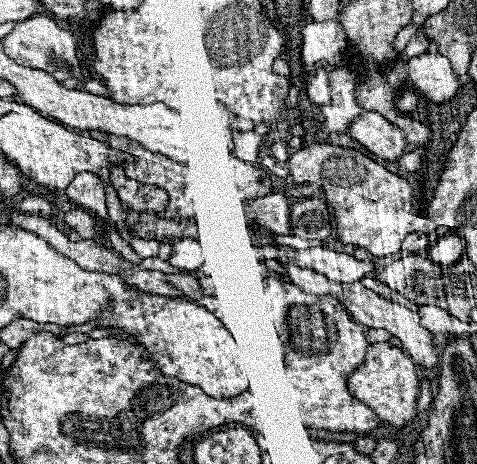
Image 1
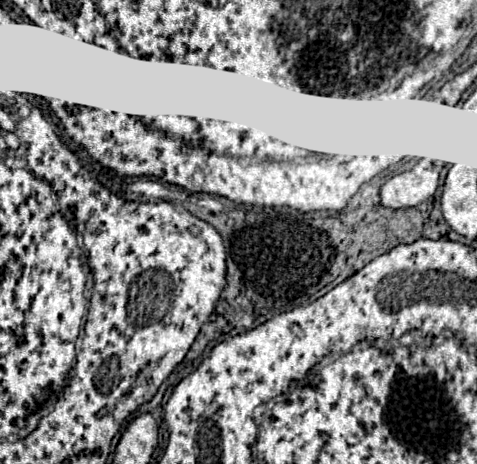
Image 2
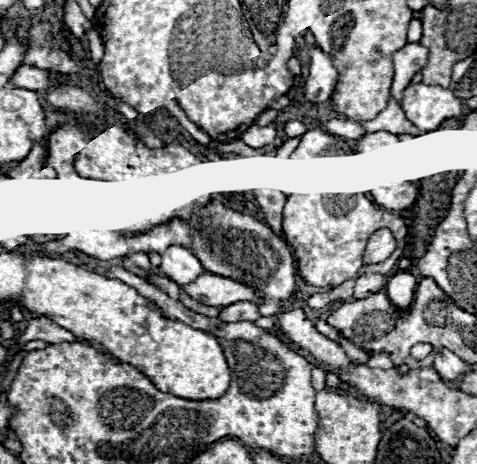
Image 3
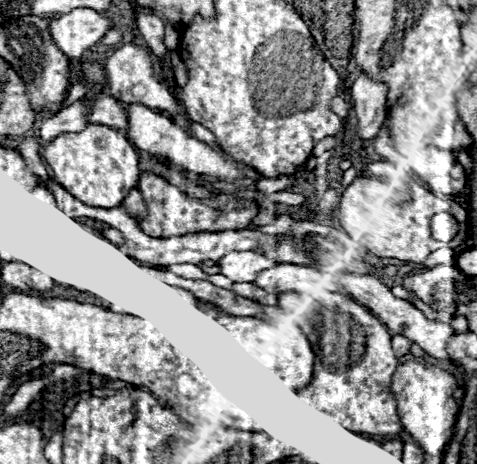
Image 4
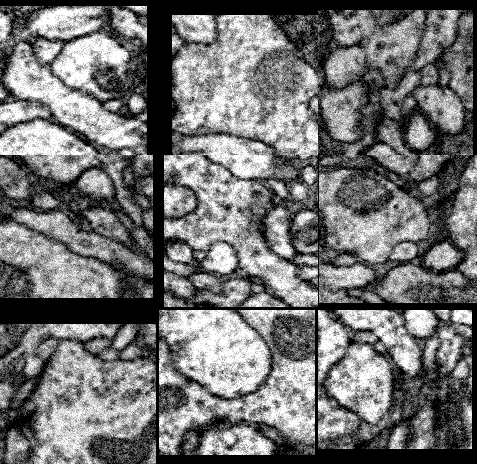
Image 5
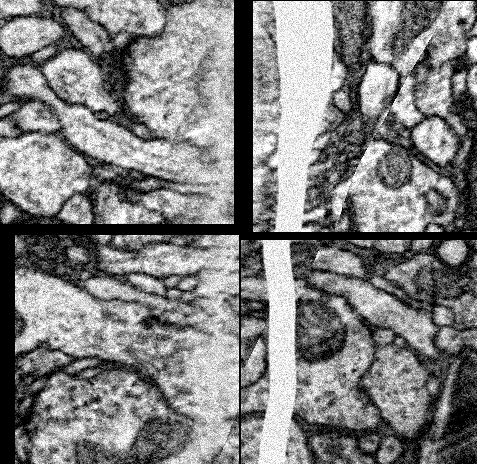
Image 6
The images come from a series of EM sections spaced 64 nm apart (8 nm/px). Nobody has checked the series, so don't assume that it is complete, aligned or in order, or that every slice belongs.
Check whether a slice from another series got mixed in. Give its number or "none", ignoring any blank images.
2

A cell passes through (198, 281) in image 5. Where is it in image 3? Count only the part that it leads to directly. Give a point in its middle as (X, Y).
(98, 432)

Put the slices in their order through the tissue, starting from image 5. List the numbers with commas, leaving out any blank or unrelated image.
5, 1, 6, 4, 3

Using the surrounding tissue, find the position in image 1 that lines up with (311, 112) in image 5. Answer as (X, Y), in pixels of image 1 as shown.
(270, 74)

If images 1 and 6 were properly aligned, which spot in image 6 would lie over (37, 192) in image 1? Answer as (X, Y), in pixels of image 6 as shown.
(22, 219)

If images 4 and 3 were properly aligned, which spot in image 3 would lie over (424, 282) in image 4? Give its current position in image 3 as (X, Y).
(351, 312)

